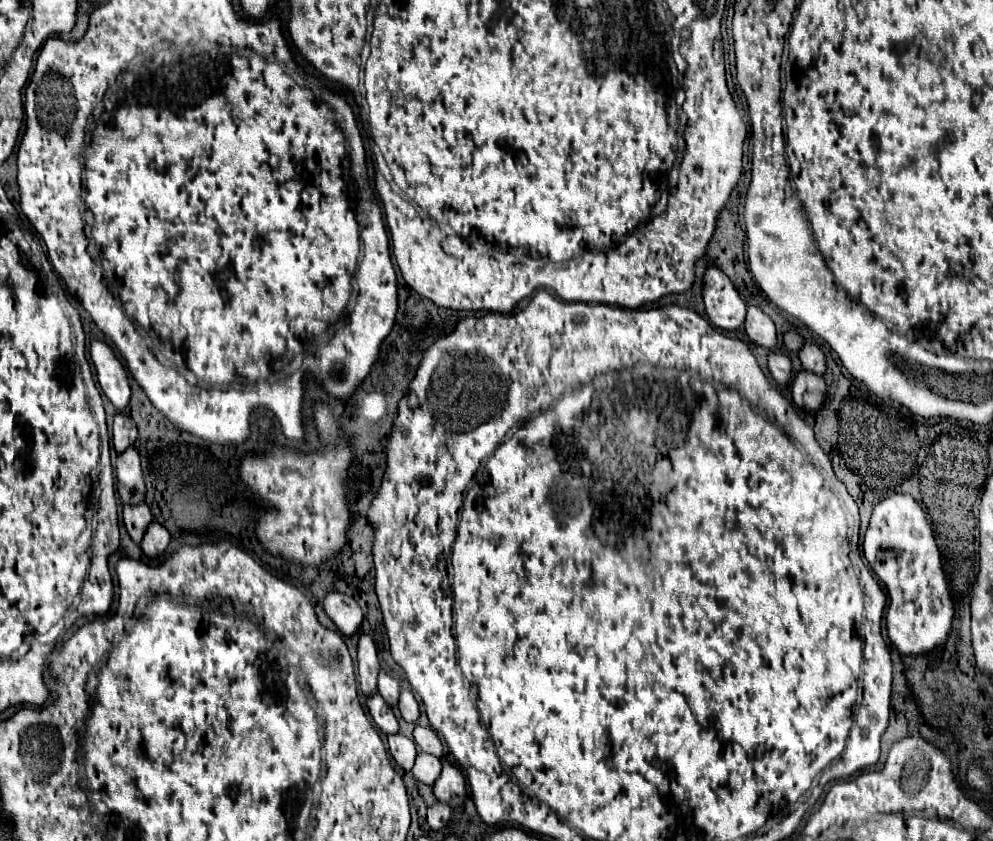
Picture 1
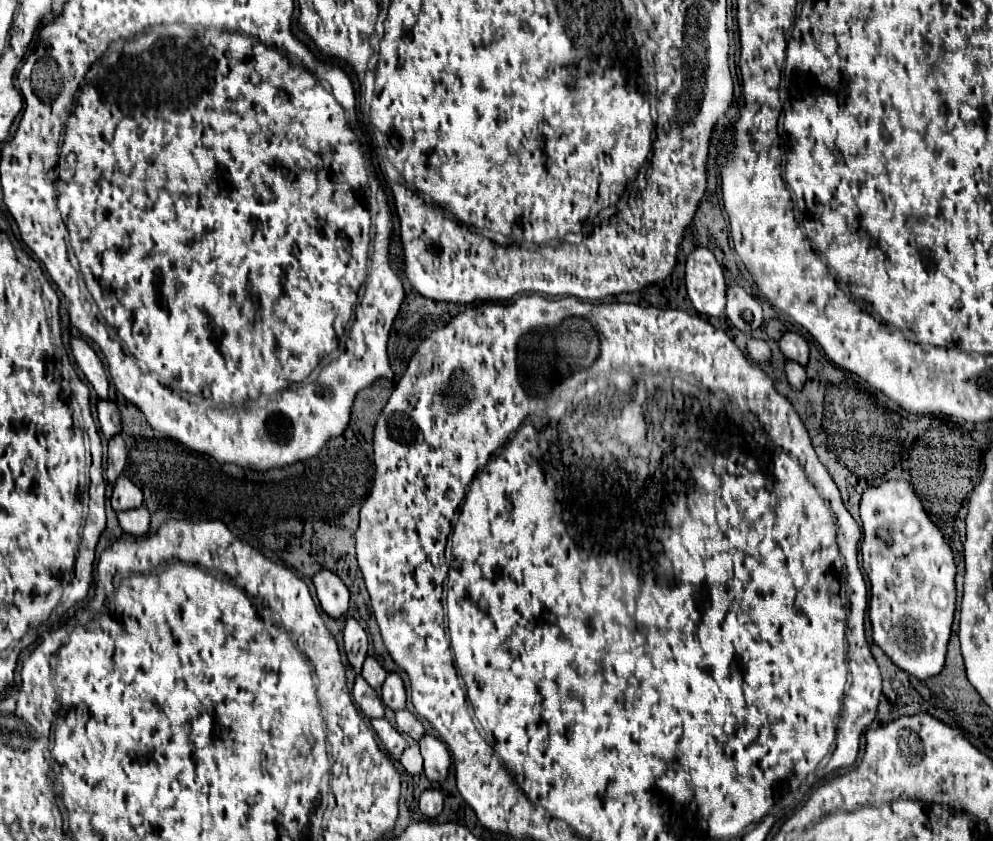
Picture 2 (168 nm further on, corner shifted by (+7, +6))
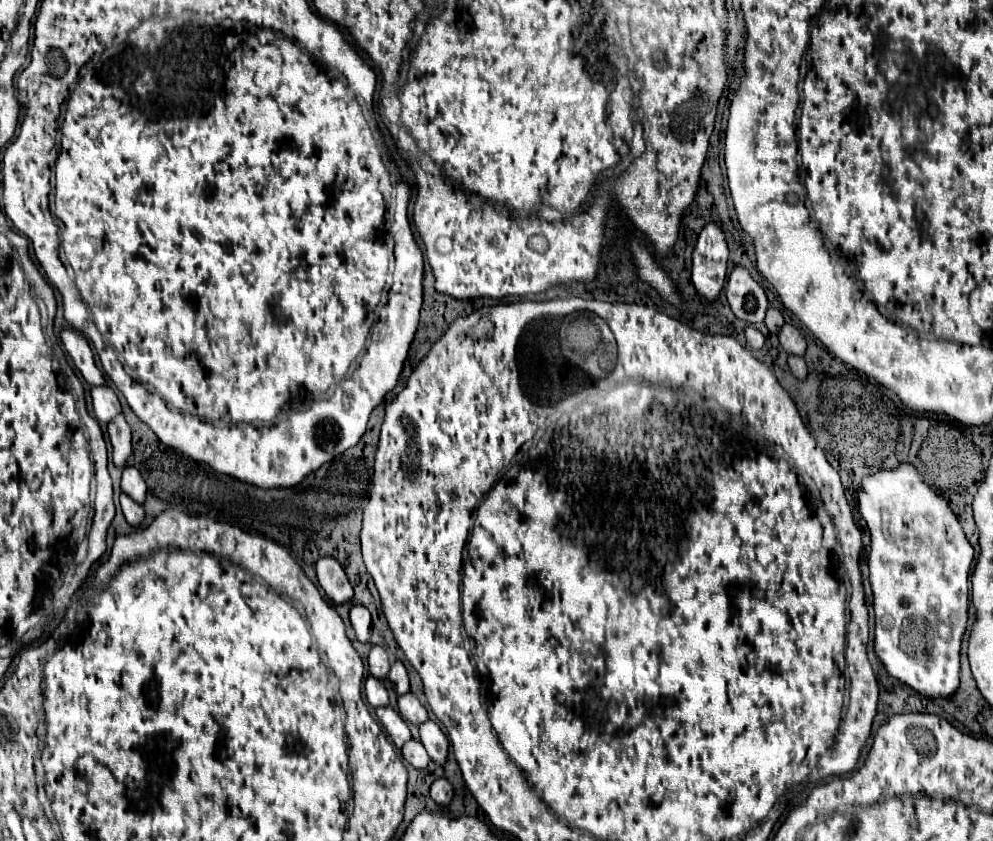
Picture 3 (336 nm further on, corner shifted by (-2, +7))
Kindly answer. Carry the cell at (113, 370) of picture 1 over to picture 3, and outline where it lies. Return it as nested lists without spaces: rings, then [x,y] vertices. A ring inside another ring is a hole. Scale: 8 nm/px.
[[[63,331],[61,341],[63,341],[63,347],[69,351],[79,373],[85,377],[85,381],[89,385],[103,385],[105,377],[103,377],[101,369],[95,365],[95,357],[89,347],[89,341],[77,331]]]

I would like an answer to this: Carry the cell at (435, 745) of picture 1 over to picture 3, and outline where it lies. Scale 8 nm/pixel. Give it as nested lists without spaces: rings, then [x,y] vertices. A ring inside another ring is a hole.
[[[405,693],[399,697],[399,713],[403,719],[407,719],[413,725],[421,725],[421,721],[427,721],[427,709],[421,705],[421,701],[413,693]]]

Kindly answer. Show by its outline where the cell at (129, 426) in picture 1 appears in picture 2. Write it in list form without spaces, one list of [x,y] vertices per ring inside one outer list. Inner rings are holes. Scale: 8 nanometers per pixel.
[[[98,400],[96,412],[98,412],[100,430],[102,430],[102,434],[108,440],[114,438],[116,434],[120,434],[120,430],[122,430],[122,416],[120,416],[118,406],[112,400]]]

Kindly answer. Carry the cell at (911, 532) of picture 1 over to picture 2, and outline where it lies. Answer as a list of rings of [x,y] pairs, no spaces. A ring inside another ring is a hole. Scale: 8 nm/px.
[[[896,480],[896,482],[886,482],[878,488],[868,488],[866,494],[862,494],[862,504],[860,504],[860,518],[862,518],[862,532],[864,532],[864,540],[860,544],[860,552],[862,552],[862,568],[868,574],[870,580],[870,622],[872,622],[872,638],[874,642],[892,658],[892,662],[896,666],[900,666],[904,672],[924,680],[928,676],[934,676],[942,670],[944,666],[944,656],[946,656],[946,644],[950,638],[950,628],[952,628],[952,618],[954,618],[954,604],[956,604],[956,586],[954,586],[954,576],[956,576],[956,564],[954,564],[954,556],[952,550],[948,546],[948,542],[944,540],[944,534],[940,532],[940,528],[926,516],[918,496],[914,494],[912,486],[906,480]]]

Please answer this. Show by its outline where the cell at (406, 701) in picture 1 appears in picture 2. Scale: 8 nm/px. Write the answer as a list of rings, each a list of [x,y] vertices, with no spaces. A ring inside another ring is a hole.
[[[394,672],[388,674],[388,678],[382,686],[382,700],[394,712],[406,708],[406,690],[404,690],[404,682],[398,674],[394,674]]]

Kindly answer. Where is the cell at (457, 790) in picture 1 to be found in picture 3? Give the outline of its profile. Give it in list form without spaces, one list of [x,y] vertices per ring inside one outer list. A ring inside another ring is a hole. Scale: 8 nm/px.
[[[431,719],[425,721],[425,723],[419,725],[419,735],[421,735],[421,743],[423,743],[423,747],[427,749],[429,757],[431,757],[435,763],[443,765],[445,759],[447,759],[449,741],[447,741],[447,737],[443,735],[443,731],[439,729],[439,725],[437,725],[435,721],[431,721]]]

